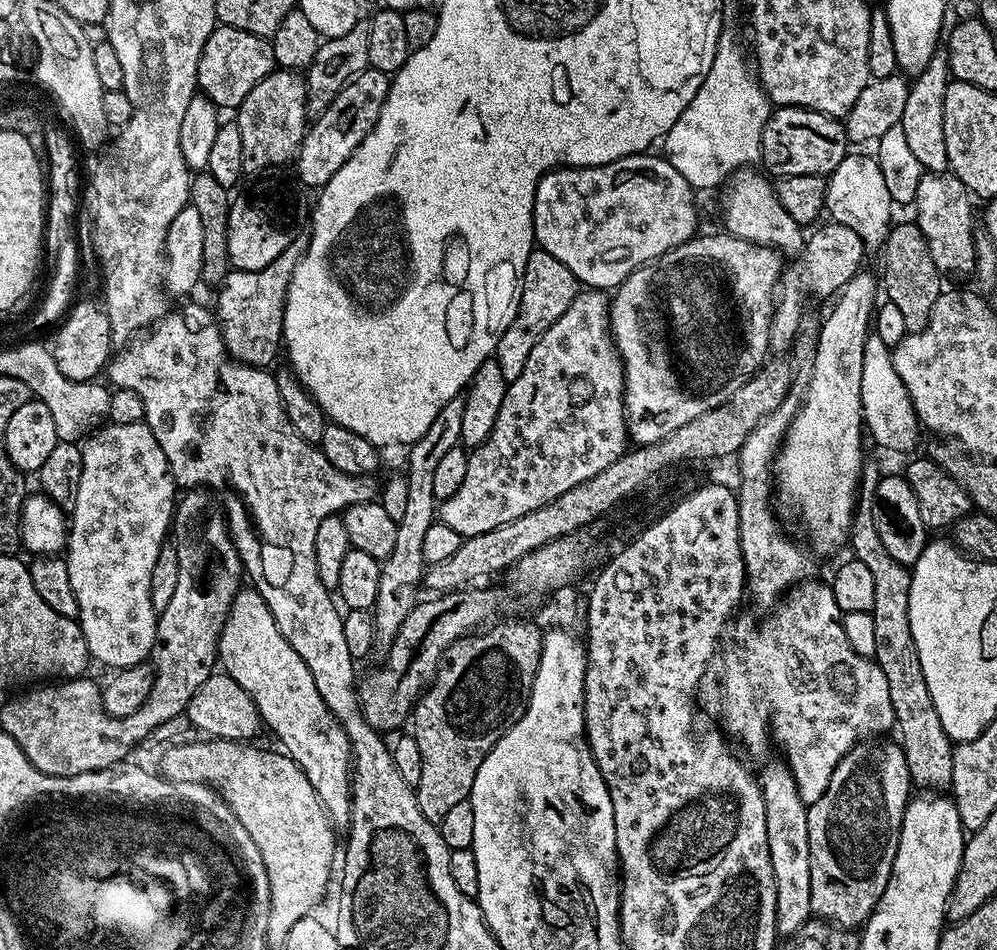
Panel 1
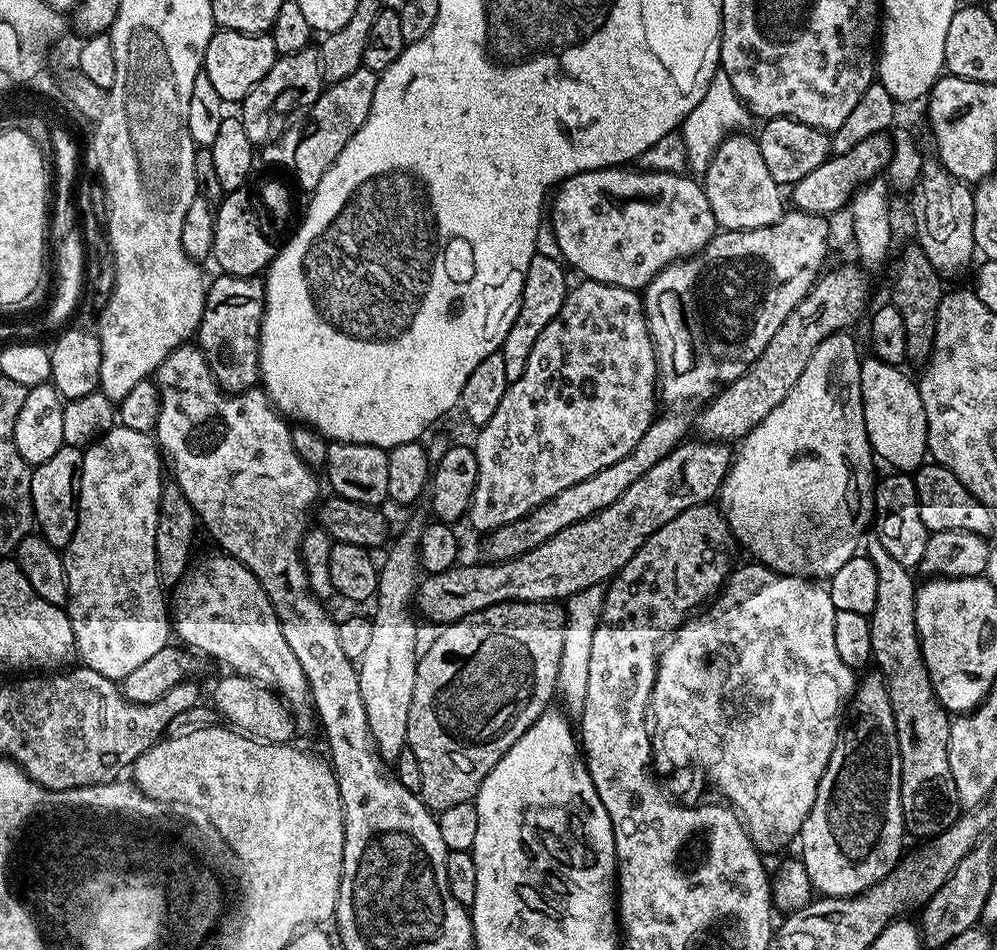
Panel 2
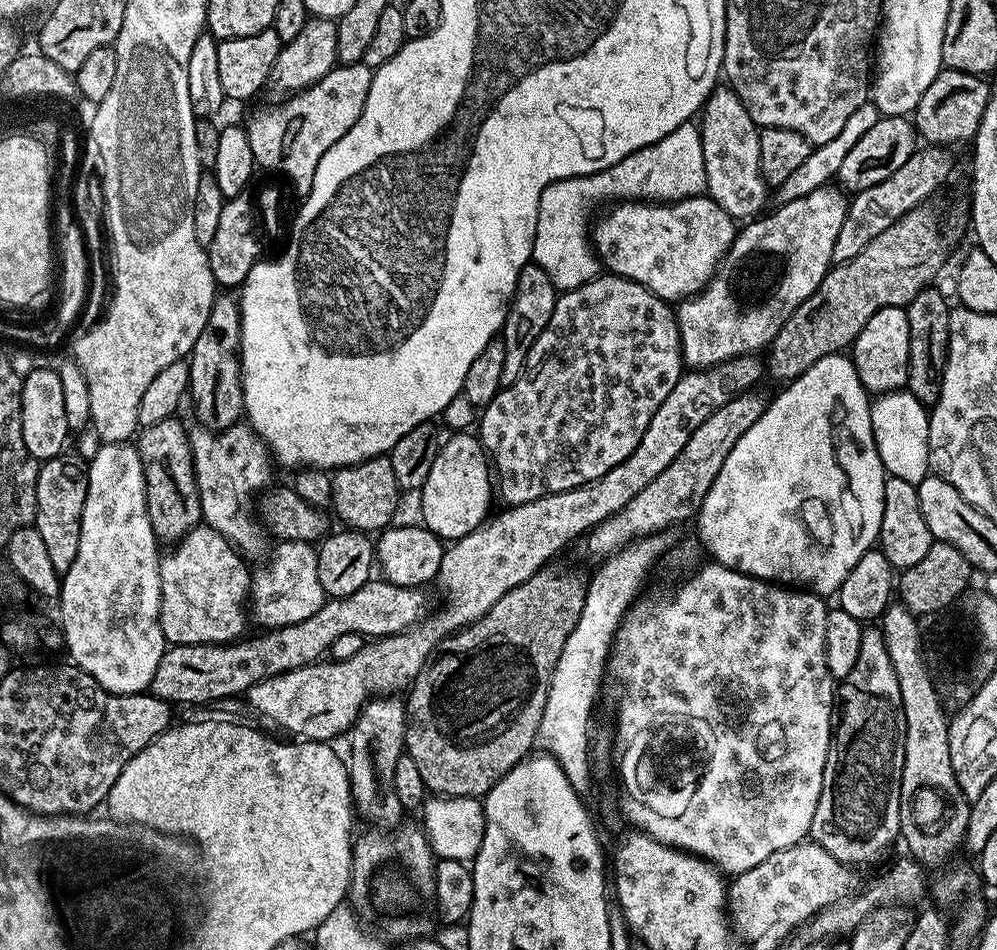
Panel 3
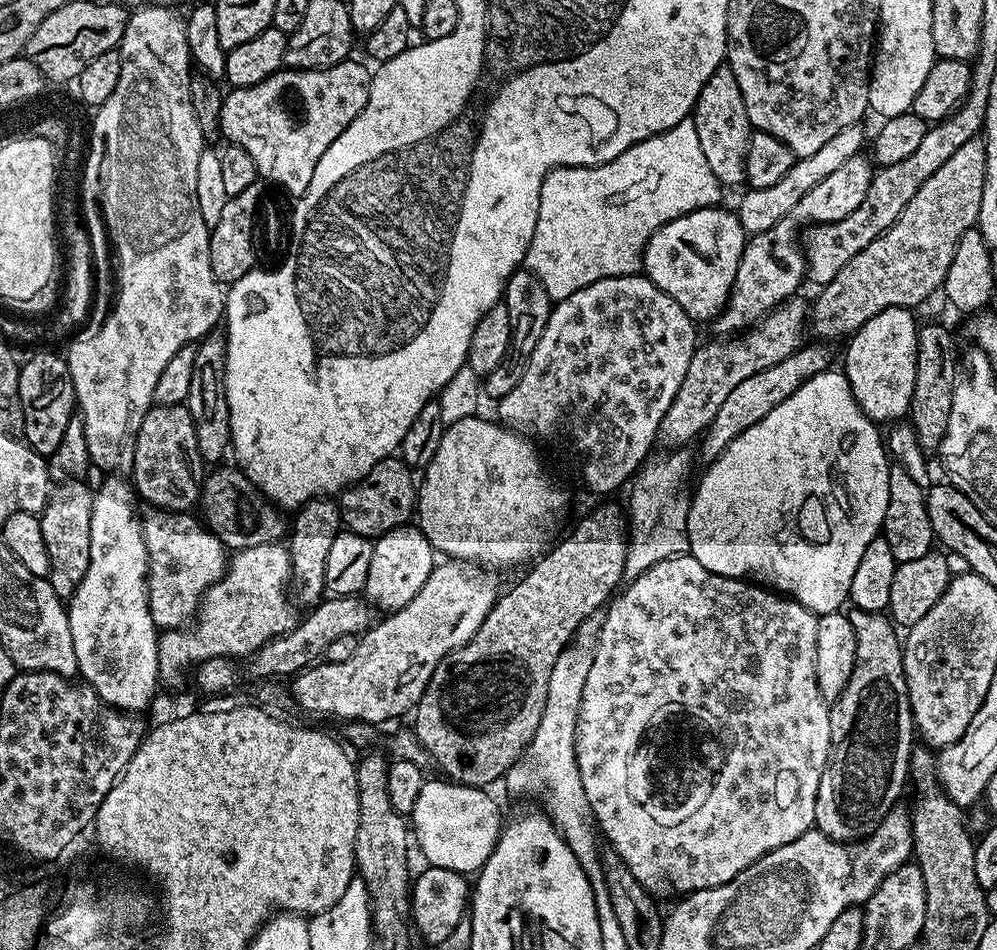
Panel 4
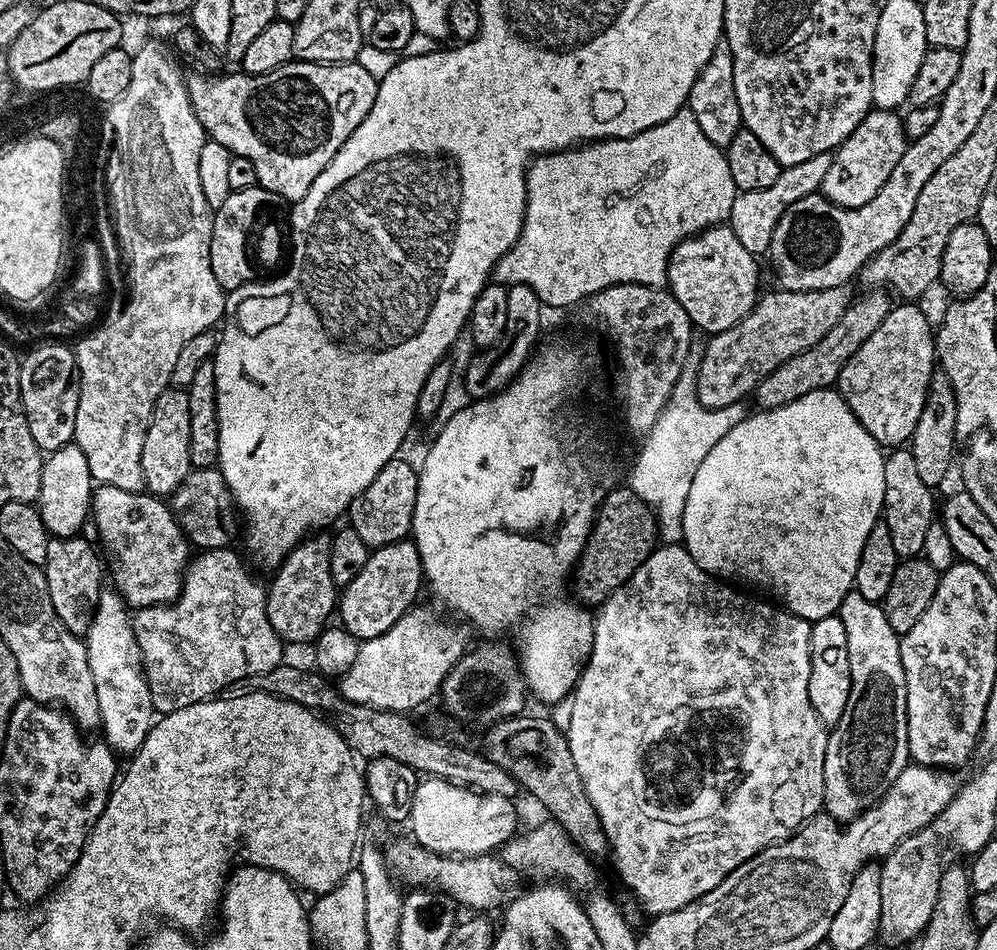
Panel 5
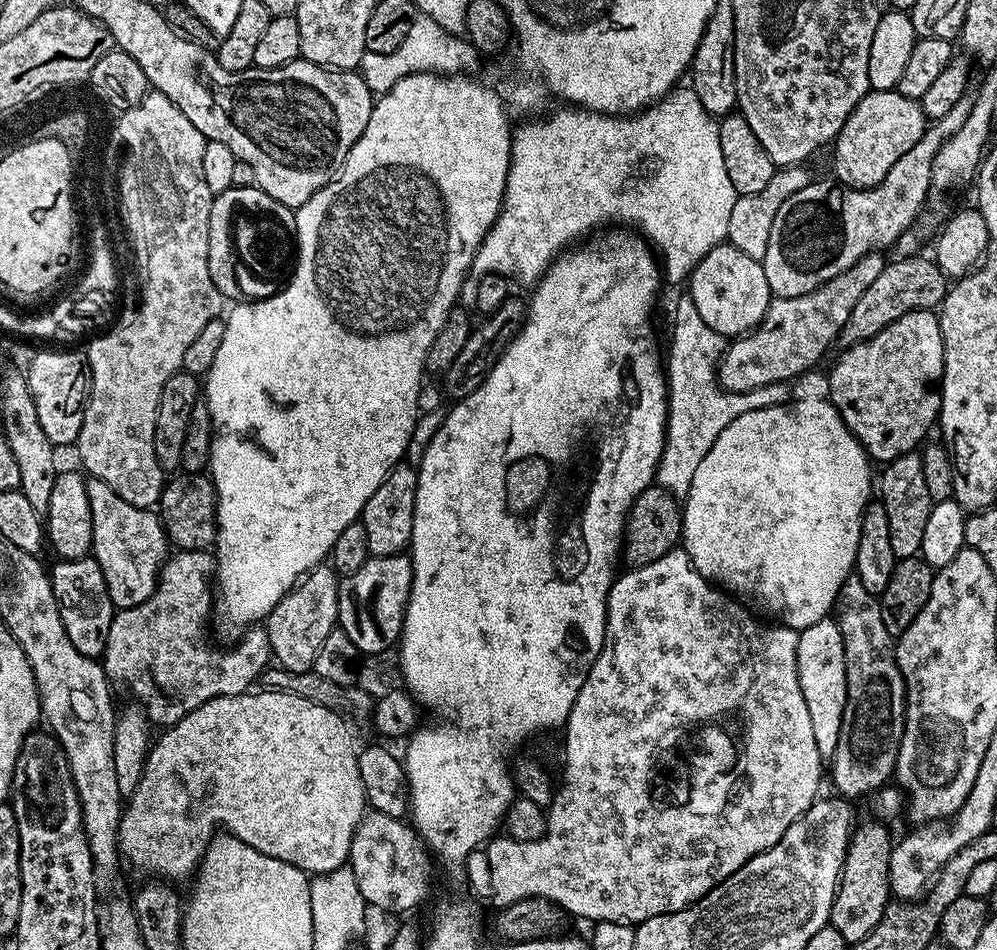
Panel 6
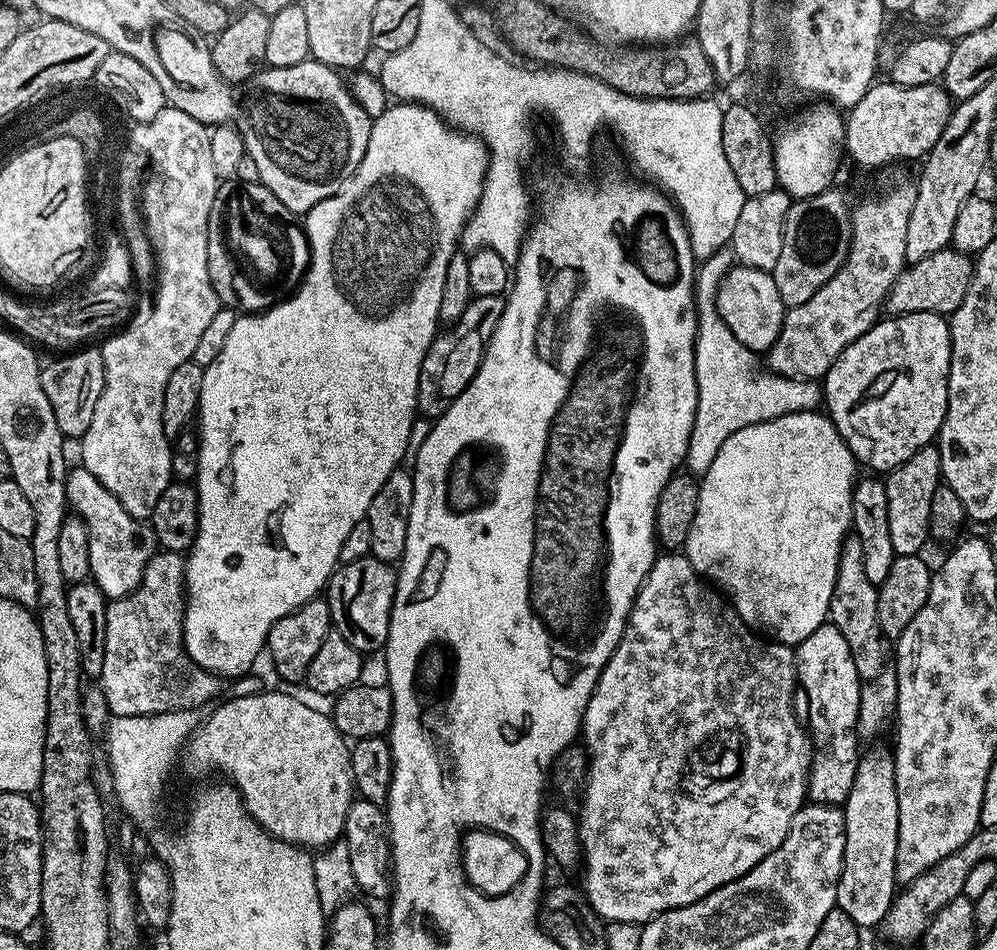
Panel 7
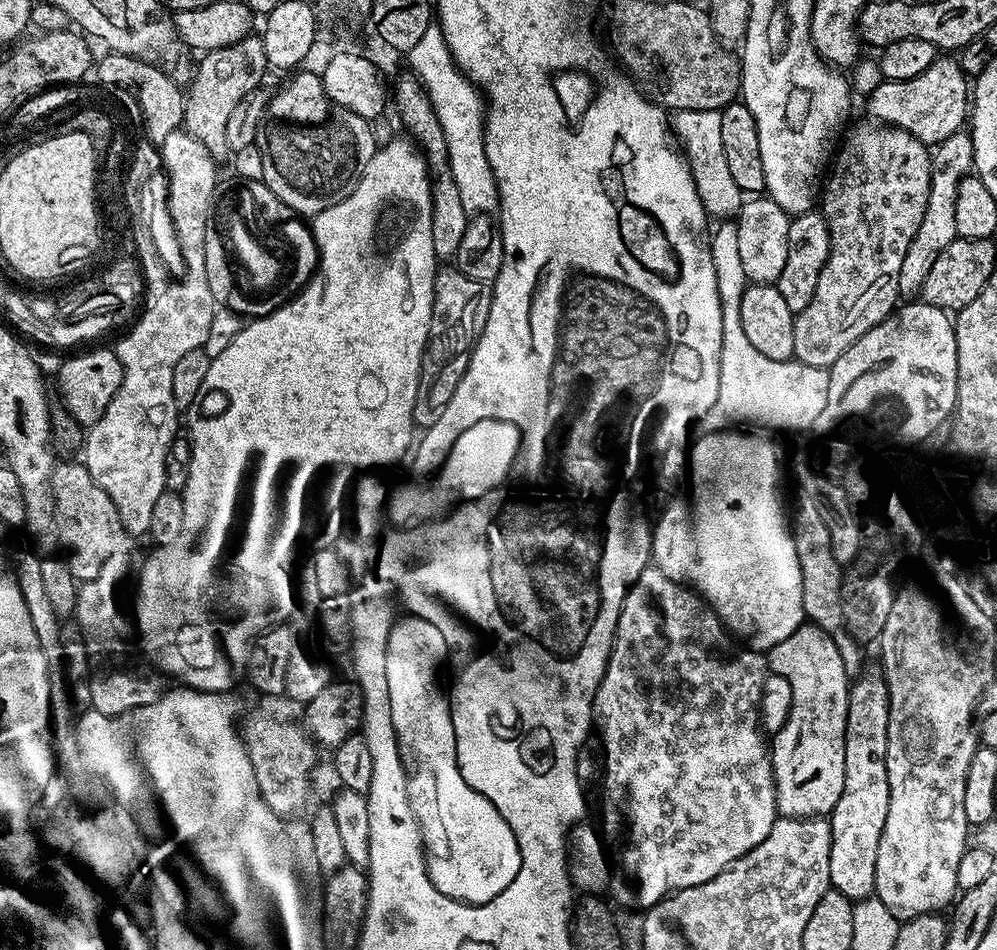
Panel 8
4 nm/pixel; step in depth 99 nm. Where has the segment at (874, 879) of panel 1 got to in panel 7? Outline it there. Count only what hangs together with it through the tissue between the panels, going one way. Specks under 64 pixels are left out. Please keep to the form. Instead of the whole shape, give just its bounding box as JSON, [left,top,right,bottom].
[828,534,896,742]

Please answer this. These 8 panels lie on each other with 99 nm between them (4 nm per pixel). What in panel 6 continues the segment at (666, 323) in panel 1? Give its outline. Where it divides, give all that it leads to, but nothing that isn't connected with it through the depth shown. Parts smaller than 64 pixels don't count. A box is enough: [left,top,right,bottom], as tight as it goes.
[832,90,926,188]

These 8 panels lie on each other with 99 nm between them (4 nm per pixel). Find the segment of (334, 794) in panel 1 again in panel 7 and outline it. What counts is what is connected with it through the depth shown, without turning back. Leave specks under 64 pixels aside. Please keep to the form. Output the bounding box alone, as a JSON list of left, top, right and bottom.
[66,466,158,600]

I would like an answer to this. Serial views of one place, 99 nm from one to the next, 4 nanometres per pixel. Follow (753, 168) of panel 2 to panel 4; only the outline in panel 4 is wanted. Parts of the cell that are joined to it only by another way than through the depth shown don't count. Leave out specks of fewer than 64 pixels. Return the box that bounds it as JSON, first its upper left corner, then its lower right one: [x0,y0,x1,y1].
[690,67,754,189]

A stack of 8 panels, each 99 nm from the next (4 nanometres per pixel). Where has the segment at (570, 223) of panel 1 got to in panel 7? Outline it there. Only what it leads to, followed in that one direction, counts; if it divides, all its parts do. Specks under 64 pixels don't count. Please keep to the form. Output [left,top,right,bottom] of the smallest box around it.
[716,266,786,354]

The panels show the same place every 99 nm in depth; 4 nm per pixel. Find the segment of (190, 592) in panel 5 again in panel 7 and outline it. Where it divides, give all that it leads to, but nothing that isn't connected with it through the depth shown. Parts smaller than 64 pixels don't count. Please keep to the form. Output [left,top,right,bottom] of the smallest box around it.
[98,551,221,716]

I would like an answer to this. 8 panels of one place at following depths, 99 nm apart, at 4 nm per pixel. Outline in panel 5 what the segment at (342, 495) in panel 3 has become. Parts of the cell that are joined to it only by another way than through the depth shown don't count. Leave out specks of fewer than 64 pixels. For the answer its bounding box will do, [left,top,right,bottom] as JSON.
[346,458,420,550]

